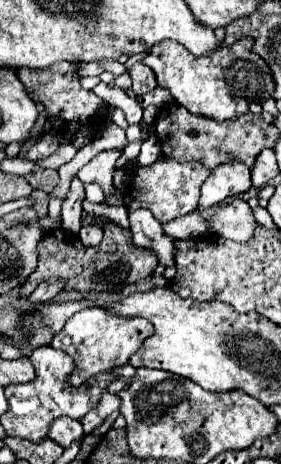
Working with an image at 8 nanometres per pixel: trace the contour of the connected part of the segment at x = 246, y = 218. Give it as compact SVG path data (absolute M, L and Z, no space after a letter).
M234 199L232 203L218 207L214 215L208 217L206 221L216 235L238 241L238 243L246 243L252 237L252 231L256 227L252 209L242 199Z

